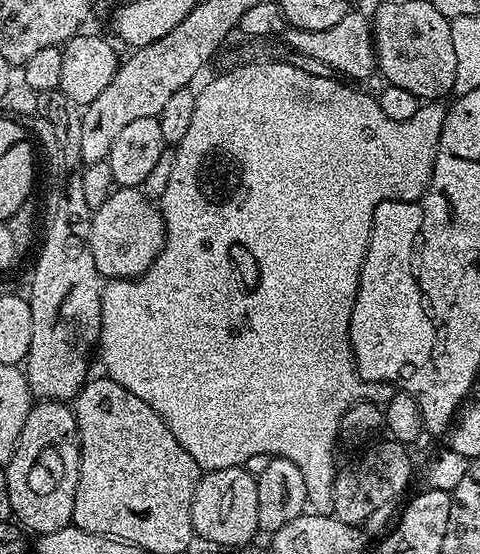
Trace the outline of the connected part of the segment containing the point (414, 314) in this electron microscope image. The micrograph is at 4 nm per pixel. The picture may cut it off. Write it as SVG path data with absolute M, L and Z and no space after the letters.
M387 200L374 210L348 331L356 375L381 386L400 380L396 385L405 392L413 389L411 375L422 373L423 365L432 358L438 343L437 325L426 311L426 301L414 271L423 213L423 207L415 200Z

